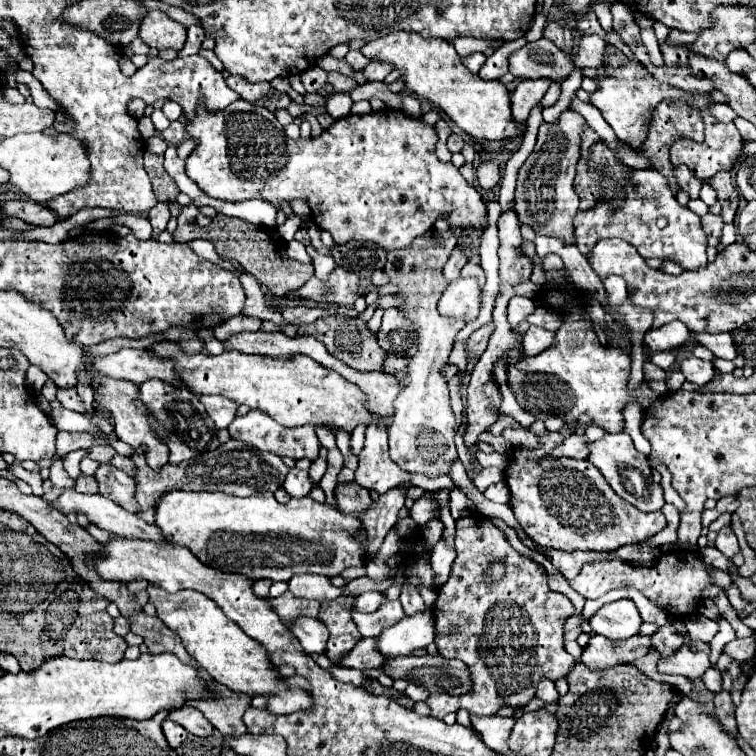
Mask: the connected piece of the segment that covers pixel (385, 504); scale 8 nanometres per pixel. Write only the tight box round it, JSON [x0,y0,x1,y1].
[365,485,409,557]

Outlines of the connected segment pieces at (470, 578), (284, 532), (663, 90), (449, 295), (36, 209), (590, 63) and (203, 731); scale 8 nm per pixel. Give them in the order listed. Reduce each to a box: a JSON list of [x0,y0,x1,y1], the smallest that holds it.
[[427,513,575,719],[155,491,363,581],[591,59,711,149],[439,281,481,321],[1,201,59,227],[575,35,605,67],[169,705,213,737]]

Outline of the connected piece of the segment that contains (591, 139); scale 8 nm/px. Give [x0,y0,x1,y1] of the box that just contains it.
[581,127,599,157]

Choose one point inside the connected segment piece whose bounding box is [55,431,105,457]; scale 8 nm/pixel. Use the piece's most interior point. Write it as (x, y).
(66, 441)

